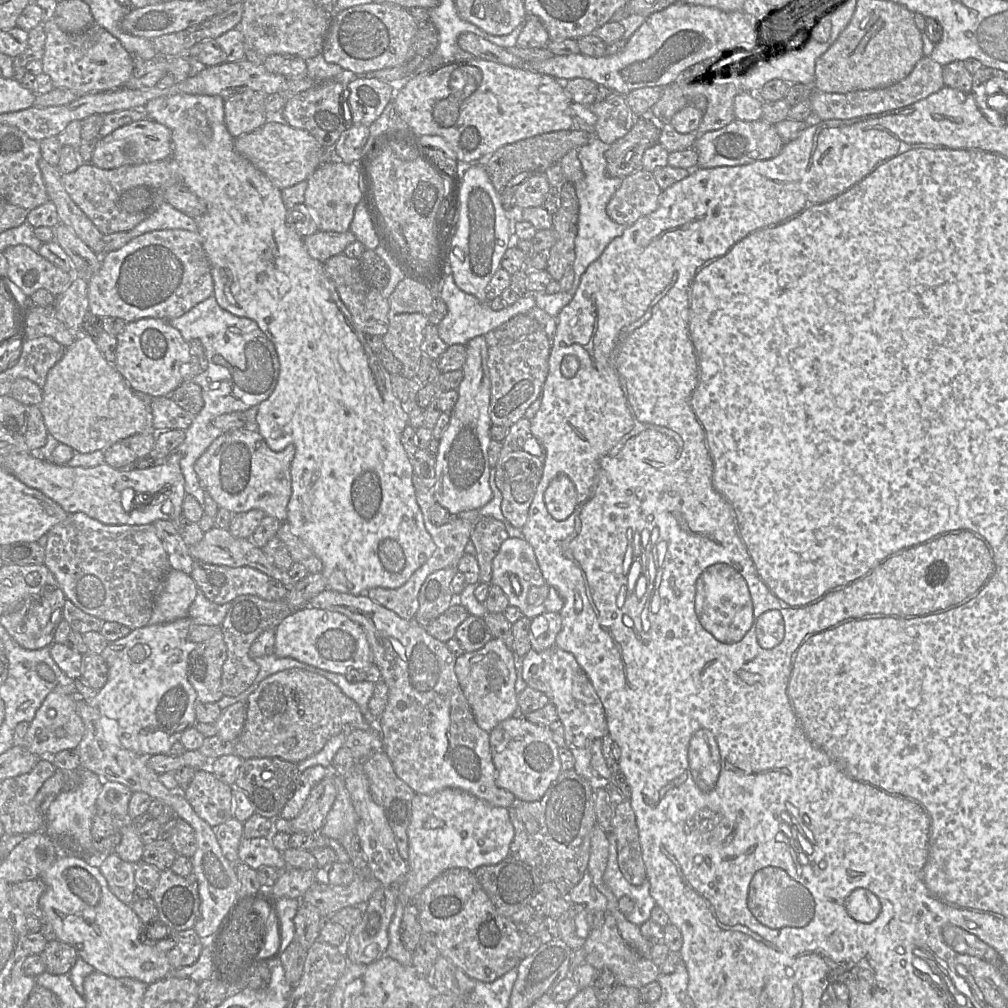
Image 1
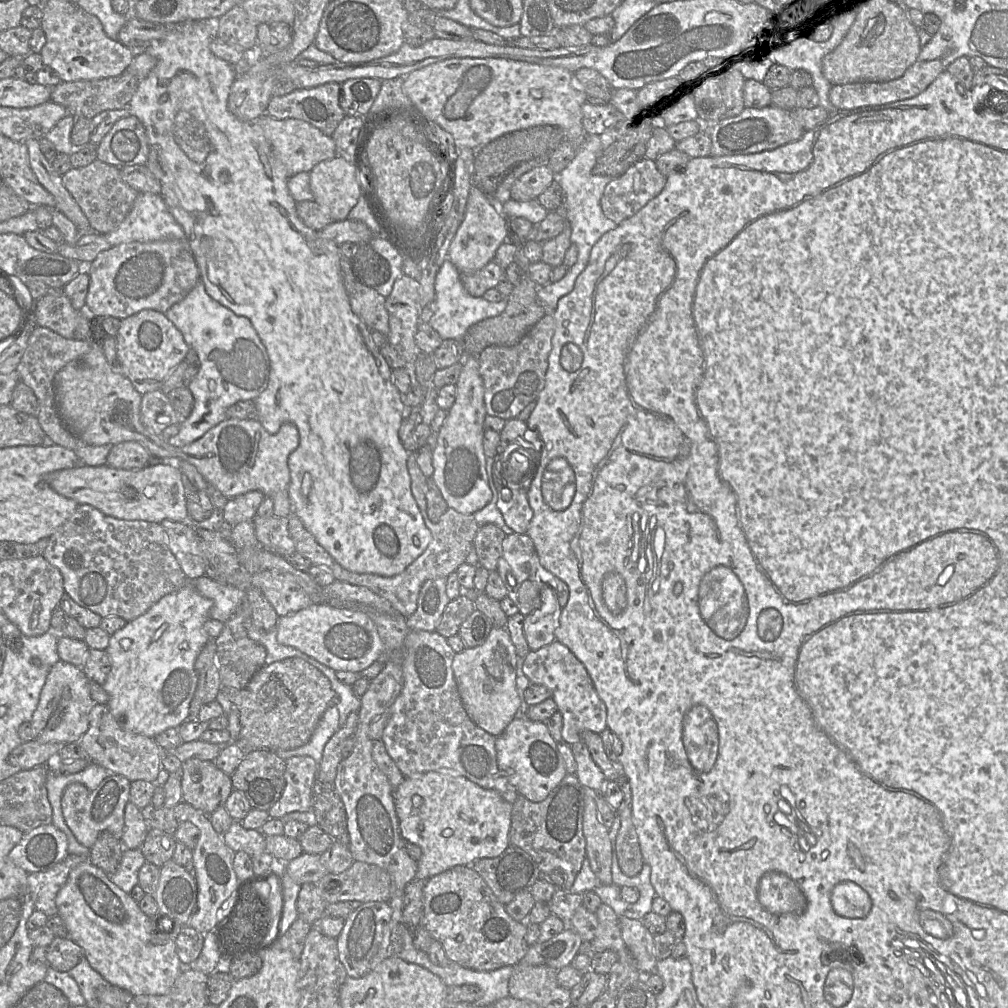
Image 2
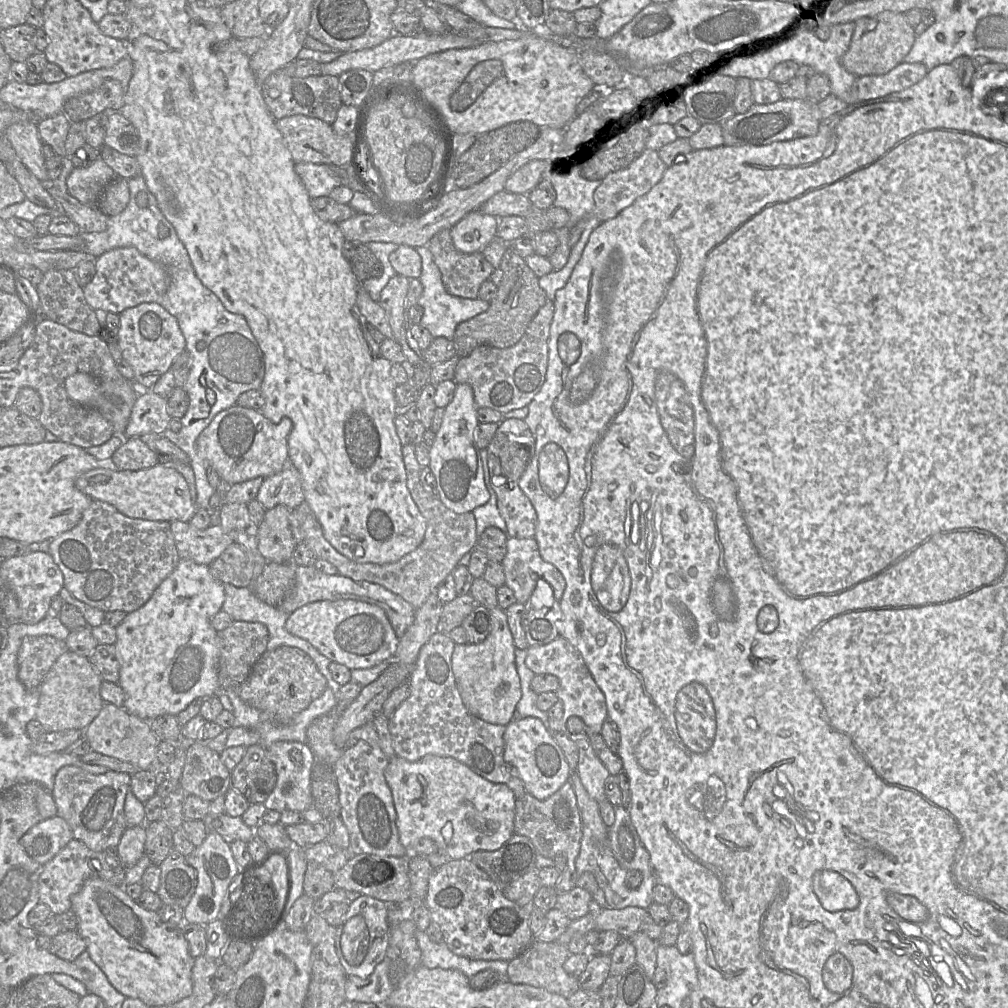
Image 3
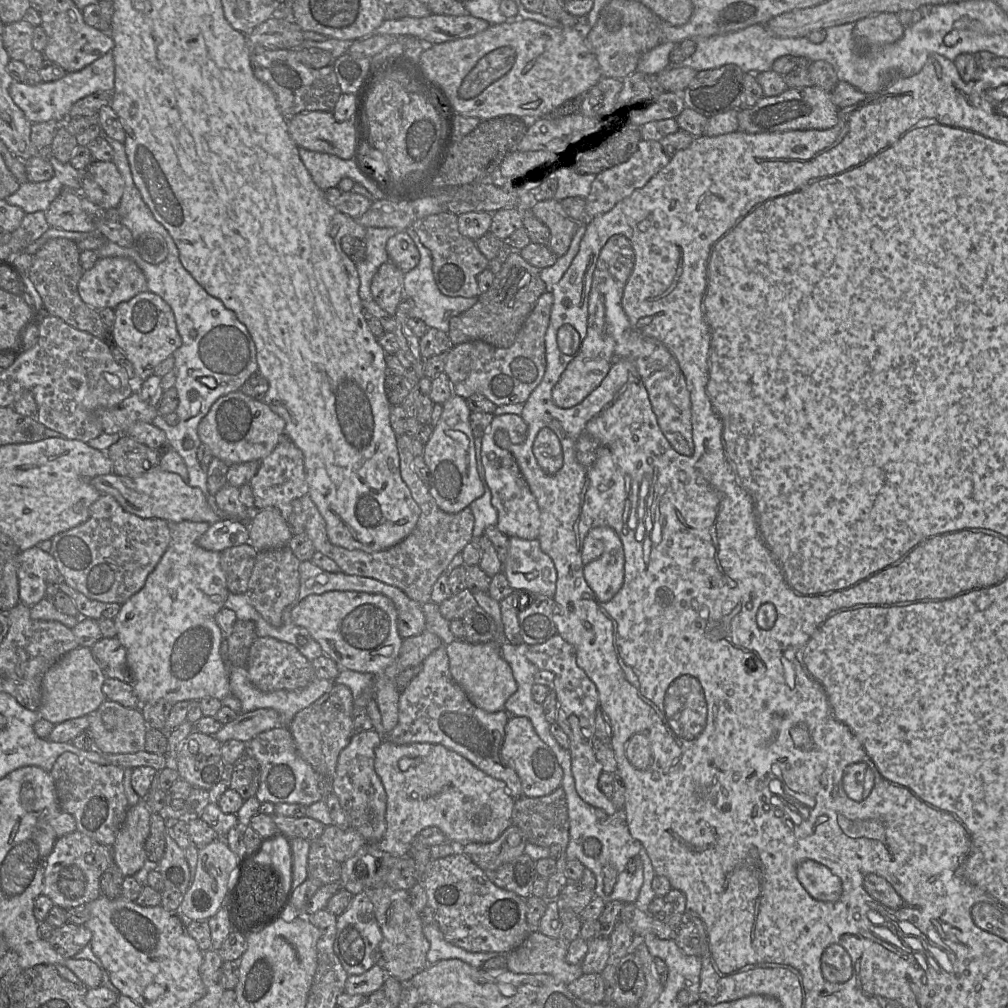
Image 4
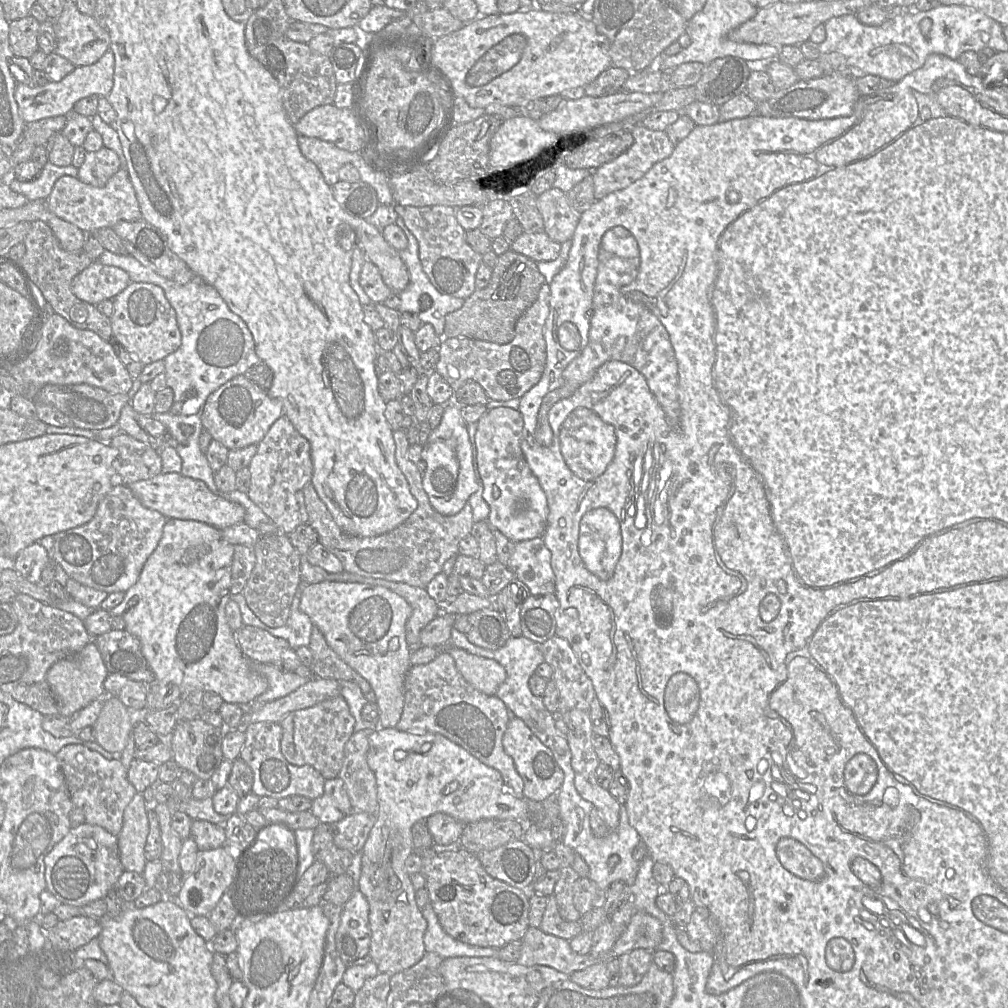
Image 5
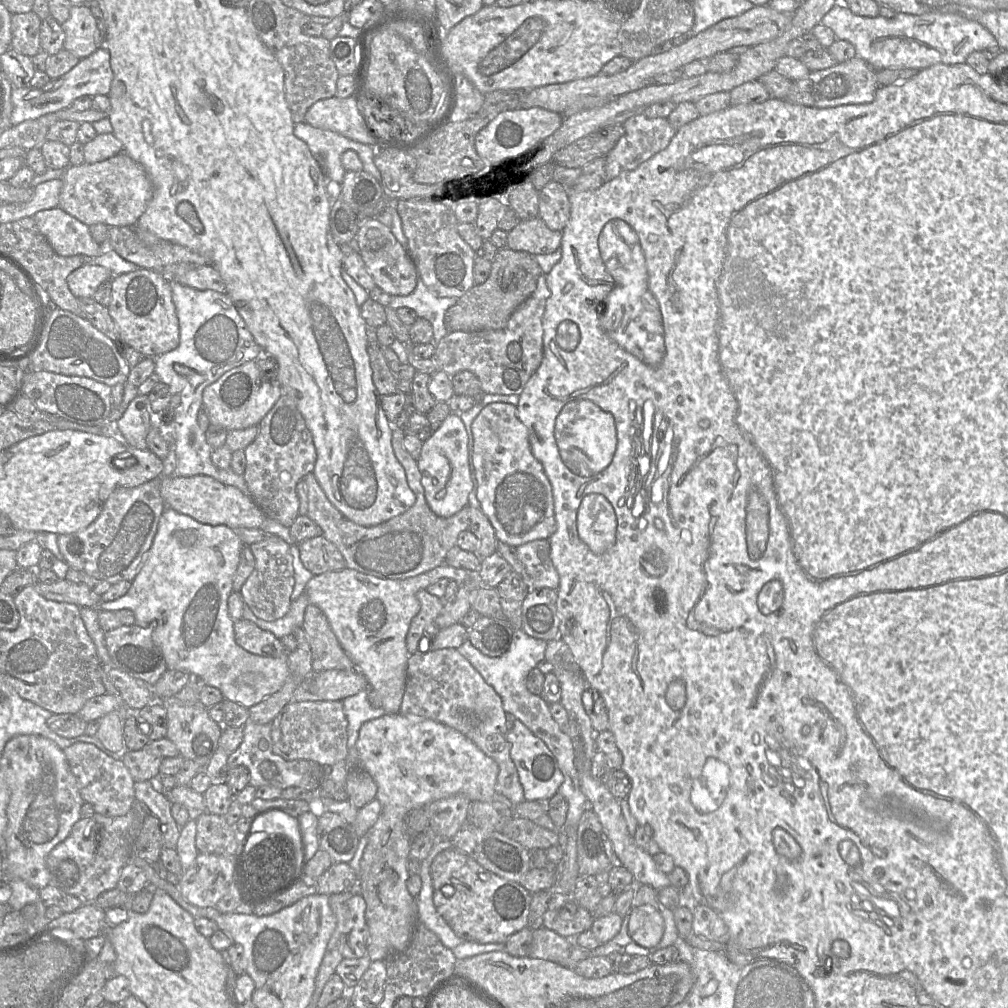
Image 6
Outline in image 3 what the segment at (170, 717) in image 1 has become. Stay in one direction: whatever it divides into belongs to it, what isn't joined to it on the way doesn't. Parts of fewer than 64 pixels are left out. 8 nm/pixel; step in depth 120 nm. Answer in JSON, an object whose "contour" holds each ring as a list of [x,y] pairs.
{"contour":[[[180,559],[174,571],[157,587],[150,599],[138,610],[126,614],[123,621],[115,627],[117,638],[114,646],[120,663],[118,684],[125,694],[123,708],[127,712],[149,722],[151,719],[165,714],[177,716],[195,700],[218,696],[218,693],[221,691],[219,677],[220,651],[218,647],[217,631],[213,628],[211,619],[221,610],[224,601],[224,585],[213,578],[209,566],[197,564],[189,559]]]}

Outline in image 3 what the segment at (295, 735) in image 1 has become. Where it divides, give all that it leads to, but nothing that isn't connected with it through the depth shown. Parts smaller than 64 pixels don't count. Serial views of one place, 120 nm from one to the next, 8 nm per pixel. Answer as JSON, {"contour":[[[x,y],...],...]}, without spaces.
{"contour":[[[282,645],[261,656],[246,681],[238,686],[237,693],[243,702],[267,714],[267,719],[285,725],[320,697],[326,688],[326,678],[307,653]]]}

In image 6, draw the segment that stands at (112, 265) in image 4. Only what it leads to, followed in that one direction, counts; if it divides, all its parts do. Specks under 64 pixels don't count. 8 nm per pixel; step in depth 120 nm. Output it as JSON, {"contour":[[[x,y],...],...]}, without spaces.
{"contour":[[[88,263],[70,273],[67,284],[72,294],[79,298],[93,298],[101,284],[111,281],[112,272],[100,265]]]}

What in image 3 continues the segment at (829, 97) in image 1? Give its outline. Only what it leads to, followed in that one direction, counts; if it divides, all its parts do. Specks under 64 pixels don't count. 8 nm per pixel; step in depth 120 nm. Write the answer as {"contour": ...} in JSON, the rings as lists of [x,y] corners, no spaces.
{"contour":[[[903,62],[883,75],[858,77],[852,86],[852,96],[857,99],[857,103],[881,98],[910,88],[928,72],[922,63]]]}

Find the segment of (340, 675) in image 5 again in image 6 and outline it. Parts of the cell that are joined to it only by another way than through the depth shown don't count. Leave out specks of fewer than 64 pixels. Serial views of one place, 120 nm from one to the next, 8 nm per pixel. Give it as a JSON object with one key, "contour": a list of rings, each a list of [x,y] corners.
{"contour":[[[308,604],[303,629],[311,648],[314,672],[327,670],[355,670],[357,667],[342,649],[323,611]]]}

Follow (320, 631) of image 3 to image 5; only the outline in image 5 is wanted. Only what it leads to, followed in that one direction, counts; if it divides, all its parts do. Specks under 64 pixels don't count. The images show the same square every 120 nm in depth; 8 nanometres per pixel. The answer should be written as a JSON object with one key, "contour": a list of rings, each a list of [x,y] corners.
{"contour":[[[323,581],[304,588],[300,598],[300,610],[310,617],[324,635],[328,645],[351,668],[368,681],[379,707],[379,728],[395,728],[404,706],[404,682],[411,667],[412,649],[406,640],[406,623],[412,614],[409,603],[390,589],[364,583]]]}

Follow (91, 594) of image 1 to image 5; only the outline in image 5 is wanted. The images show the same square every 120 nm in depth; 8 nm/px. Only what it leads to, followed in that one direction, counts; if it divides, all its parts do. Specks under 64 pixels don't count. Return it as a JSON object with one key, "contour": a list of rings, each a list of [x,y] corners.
{"contour":[[[118,484],[116,486],[113,486],[113,488],[107,493],[107,495],[100,501],[96,514],[88,523],[54,535],[53,560],[57,564],[60,564],[62,566],[69,578],[72,578],[85,586],[91,587],[96,590],[104,591],[107,594],[113,592],[126,592],[137,582],[147,559],[158,546],[159,541],[161,540],[161,537],[163,535],[164,525],[167,520],[168,518],[166,518],[160,512],[143,506],[139,499],[133,494],[131,489],[127,485]]]}

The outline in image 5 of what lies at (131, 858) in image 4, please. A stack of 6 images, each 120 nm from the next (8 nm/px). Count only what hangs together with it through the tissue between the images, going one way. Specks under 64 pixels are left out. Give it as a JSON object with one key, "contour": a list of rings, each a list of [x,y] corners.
{"contour":[[[136,793],[125,808],[122,829],[117,837],[121,864],[125,871],[143,874],[146,866],[144,848],[149,834],[149,804]]]}

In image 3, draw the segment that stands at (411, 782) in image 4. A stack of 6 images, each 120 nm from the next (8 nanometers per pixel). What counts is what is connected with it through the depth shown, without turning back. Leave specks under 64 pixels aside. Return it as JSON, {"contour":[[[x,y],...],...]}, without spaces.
{"contour":[[[395,755],[389,759],[384,771],[385,779],[392,792],[393,802],[397,814],[396,825],[399,833],[400,843],[409,851],[421,838],[430,838],[437,846],[437,852],[447,856],[450,860],[470,858],[470,855],[478,850],[495,851],[506,843],[514,834],[514,816],[516,798],[512,790],[505,784],[493,783],[473,772],[468,766],[452,757],[440,757],[427,755],[416,762],[409,762]]]}

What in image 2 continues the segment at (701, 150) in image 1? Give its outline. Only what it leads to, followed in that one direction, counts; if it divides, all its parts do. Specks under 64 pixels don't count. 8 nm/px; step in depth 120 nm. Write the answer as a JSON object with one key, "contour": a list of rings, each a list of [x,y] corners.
{"contour":[[[774,106],[761,109],[744,108],[738,116],[704,125],[704,129],[712,142],[711,156],[746,155],[773,150],[799,140],[805,133],[802,126],[793,118],[792,111]]]}

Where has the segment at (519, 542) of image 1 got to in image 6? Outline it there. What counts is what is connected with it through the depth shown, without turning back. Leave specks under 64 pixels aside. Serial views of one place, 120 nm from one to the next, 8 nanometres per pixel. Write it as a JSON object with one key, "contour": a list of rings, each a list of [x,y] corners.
{"contour":[[[548,539],[533,540],[516,547],[516,554],[531,578],[532,589],[557,590],[559,574],[550,558]]]}

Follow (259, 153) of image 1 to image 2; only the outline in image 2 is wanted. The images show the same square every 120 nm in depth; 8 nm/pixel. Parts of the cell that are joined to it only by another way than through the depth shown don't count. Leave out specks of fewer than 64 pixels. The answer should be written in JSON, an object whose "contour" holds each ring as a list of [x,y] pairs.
{"contour":[[[266,113],[257,122],[289,177],[300,172],[310,172],[318,163],[337,156],[333,138],[306,121],[295,118],[278,120]]]}

